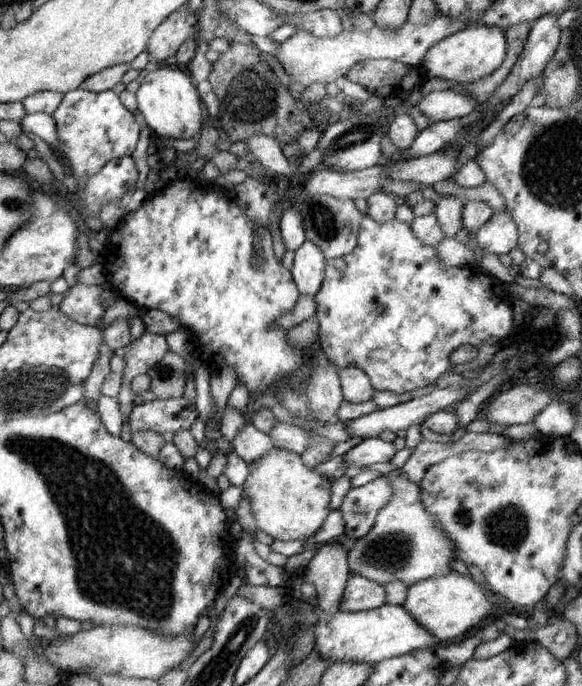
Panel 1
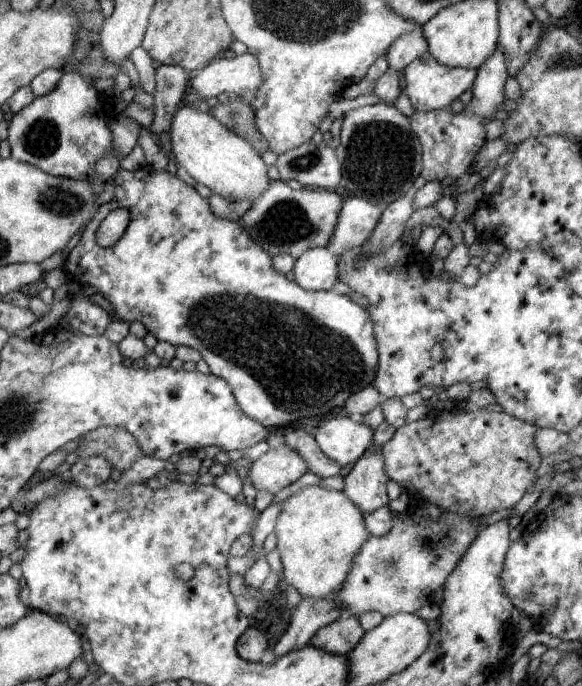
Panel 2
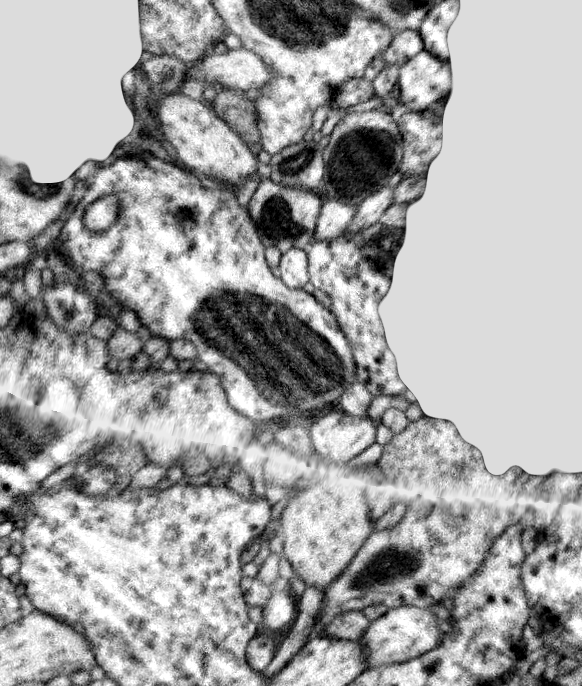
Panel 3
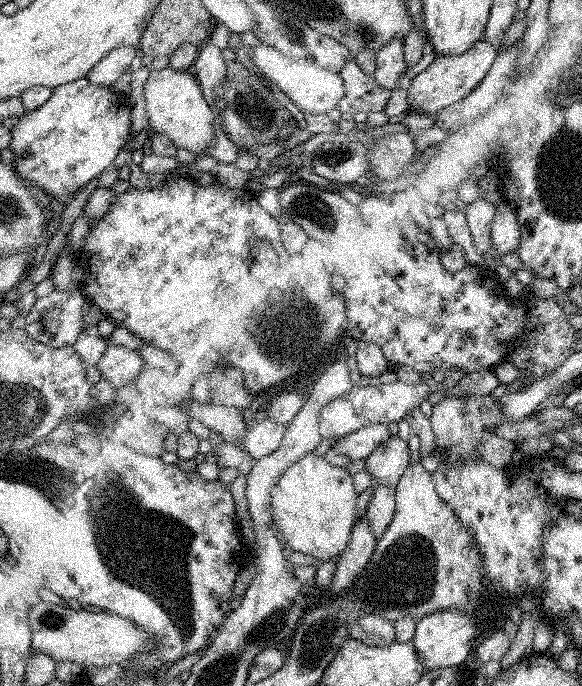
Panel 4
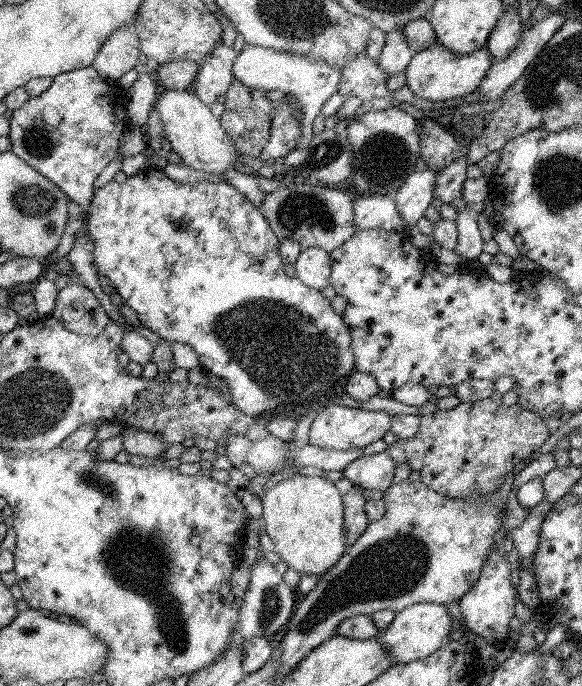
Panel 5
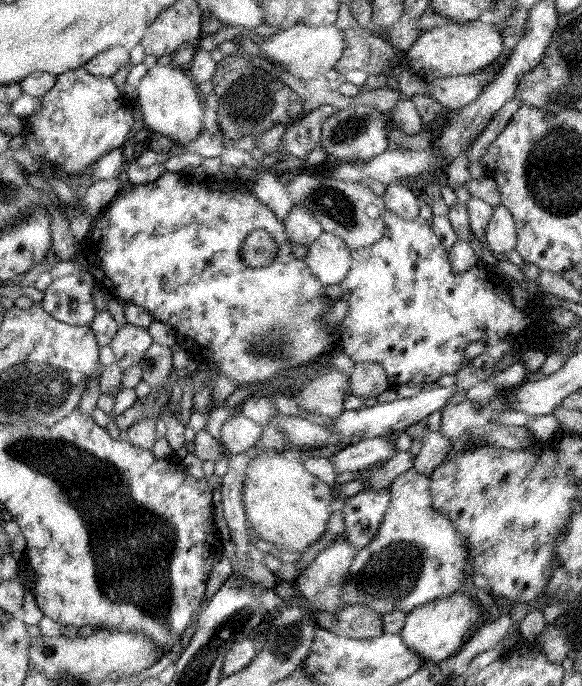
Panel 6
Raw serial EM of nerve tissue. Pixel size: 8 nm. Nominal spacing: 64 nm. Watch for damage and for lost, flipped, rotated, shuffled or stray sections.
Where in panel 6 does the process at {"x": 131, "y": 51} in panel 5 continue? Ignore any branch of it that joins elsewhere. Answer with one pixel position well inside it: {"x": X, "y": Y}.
{"x": 105, "y": 64}

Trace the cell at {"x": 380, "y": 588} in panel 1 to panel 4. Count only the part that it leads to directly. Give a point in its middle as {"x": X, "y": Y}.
{"x": 372, "y": 631}

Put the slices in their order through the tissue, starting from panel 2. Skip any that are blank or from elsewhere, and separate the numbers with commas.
2, 3, 5, 4, 6, 1

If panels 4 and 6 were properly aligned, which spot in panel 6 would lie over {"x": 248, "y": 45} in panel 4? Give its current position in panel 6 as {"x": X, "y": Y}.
{"x": 242, "y": 38}

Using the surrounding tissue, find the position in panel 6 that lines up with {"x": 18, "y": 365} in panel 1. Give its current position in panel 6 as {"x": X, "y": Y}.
{"x": 13, "y": 366}

